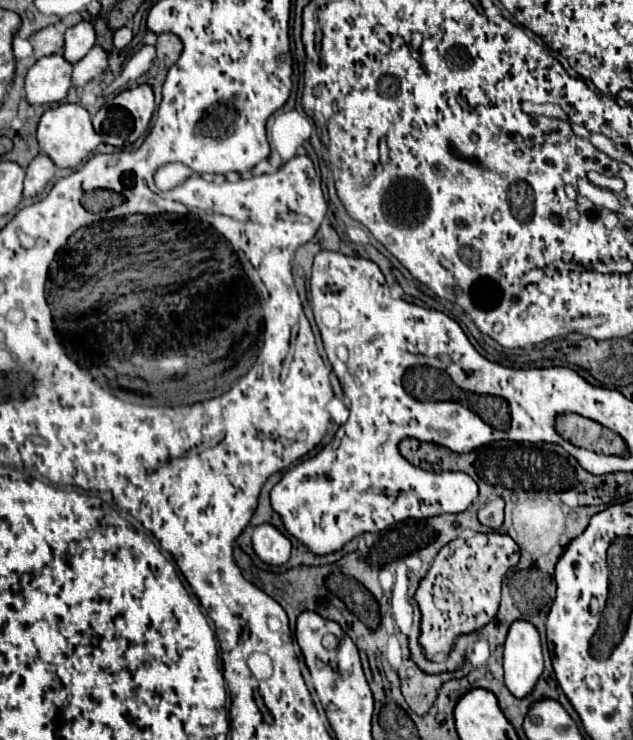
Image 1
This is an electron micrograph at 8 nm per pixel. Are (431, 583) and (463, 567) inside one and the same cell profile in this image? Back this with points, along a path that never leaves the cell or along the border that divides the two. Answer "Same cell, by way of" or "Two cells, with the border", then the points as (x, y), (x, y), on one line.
Same cell, by way of (431, 578), (436, 569), (447, 570)

